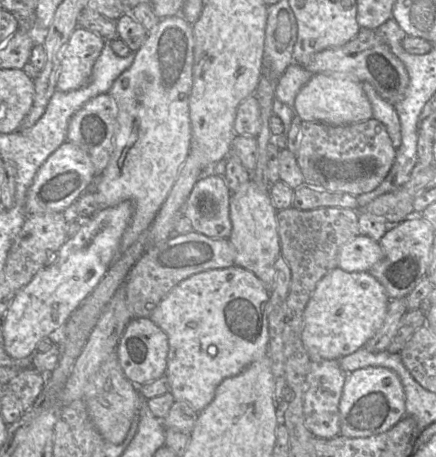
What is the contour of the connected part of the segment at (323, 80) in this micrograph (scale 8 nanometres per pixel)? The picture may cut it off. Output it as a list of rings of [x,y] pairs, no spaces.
[[[317,73],[295,98],[294,112],[302,121],[352,125],[373,118],[372,105],[362,83],[347,74]]]

